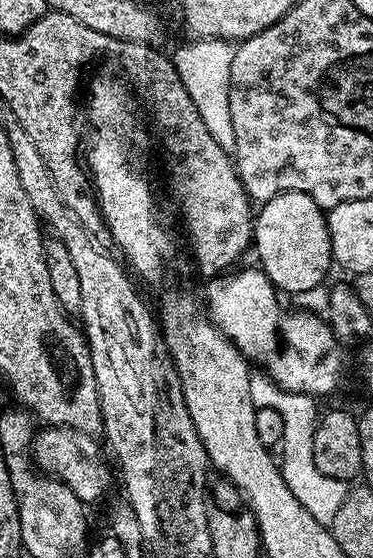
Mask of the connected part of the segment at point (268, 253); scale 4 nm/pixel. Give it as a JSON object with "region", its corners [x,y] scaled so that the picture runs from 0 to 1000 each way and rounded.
{"region":[[[761,341],[729,358],[700,364],[681,394],[676,448],[692,453],[689,475],[737,520],[759,529],[820,527],[871,502],[890,478],[890,437],[874,384],[842,364],[836,351]]]}

